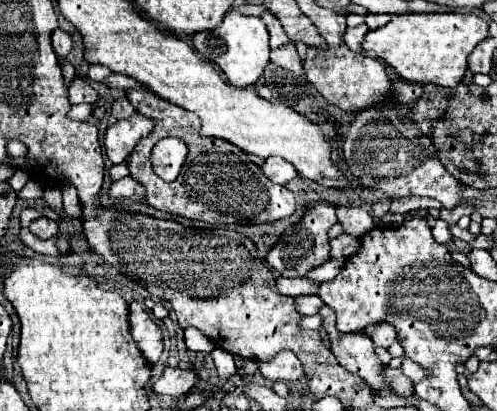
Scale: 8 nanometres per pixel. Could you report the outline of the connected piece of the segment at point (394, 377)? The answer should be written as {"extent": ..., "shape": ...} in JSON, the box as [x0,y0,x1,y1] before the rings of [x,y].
{"extent":[385,366,413,392],"shape":[[[387,366],[385,368],[385,374],[387,374],[387,378],[391,382],[391,388],[395,392],[413,392],[413,382],[407,376],[403,376],[401,370],[395,370],[395,368]]]}

